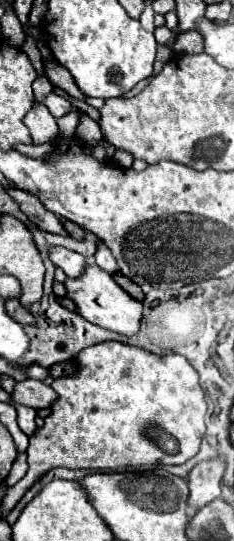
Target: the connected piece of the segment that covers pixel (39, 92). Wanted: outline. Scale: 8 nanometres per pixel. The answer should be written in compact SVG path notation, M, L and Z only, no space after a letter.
M39 76L39 78L33 82L33 92L35 92L37 102L41 102L41 98L47 96L51 90L53 90L53 86L51 86L49 78L45 78L45 76Z

